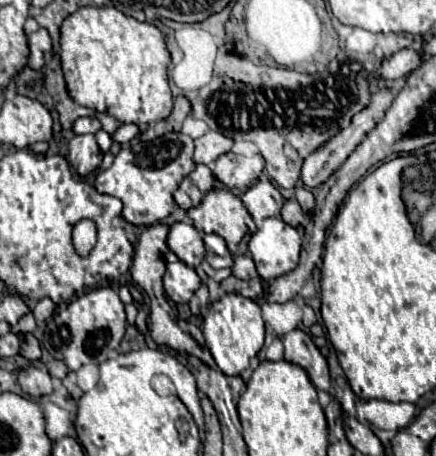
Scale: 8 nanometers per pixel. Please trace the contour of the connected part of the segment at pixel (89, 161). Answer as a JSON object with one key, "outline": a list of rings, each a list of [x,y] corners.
{"outline":[[[94,134],[74,136],[68,146],[68,162],[80,176],[88,176],[98,170],[102,162],[102,152],[96,144]]]}

